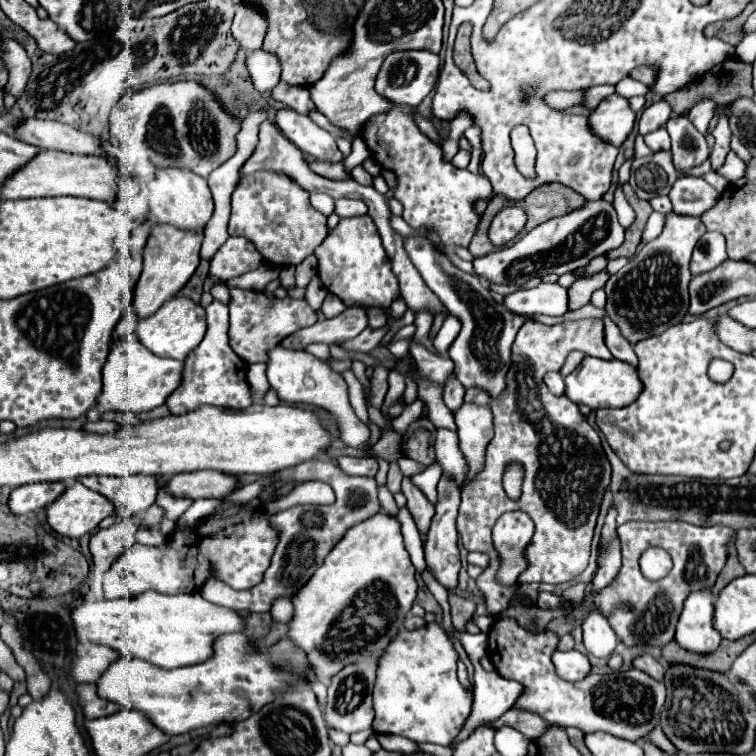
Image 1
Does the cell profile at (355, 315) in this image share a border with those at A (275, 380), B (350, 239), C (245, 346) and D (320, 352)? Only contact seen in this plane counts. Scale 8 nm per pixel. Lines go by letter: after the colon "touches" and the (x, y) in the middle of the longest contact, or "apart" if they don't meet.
A: touches (291, 347)
B: touches (355, 305)
C: touches (297, 330)
D: touches (317, 342)

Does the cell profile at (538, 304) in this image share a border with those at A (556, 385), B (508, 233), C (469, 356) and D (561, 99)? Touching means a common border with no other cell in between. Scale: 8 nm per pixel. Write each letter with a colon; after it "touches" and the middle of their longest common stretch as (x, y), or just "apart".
A: apart
B: apart
C: touches (513, 313)
D: apart

